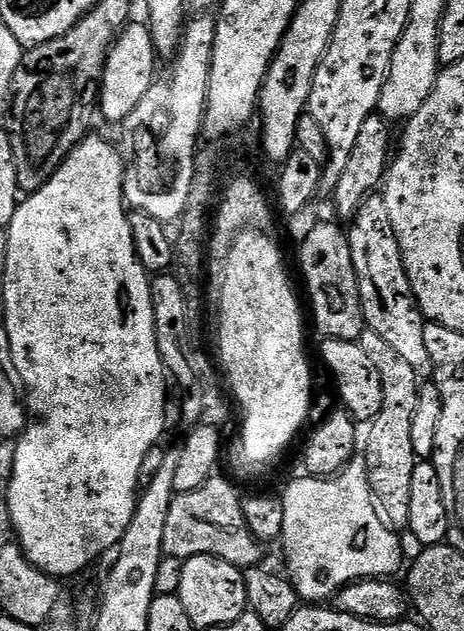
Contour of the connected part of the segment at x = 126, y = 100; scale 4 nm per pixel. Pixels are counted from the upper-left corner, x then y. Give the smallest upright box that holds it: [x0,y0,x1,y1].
[100,20,156,124]

